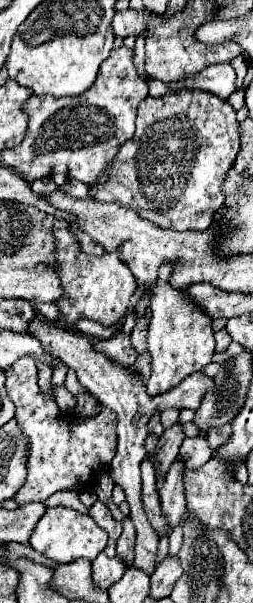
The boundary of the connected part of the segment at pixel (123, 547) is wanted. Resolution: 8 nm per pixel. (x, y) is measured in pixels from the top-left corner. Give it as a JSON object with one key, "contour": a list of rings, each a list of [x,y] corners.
{"contour":[[[126,517],[126,519],[122,521],[122,527],[124,527],[124,531],[122,531],[120,539],[118,539],[118,547],[116,547],[116,551],[118,551],[118,557],[122,557],[122,559],[130,565],[132,559],[134,559],[134,541],[136,541],[136,531],[134,531],[134,525],[132,525],[130,517]]]}

